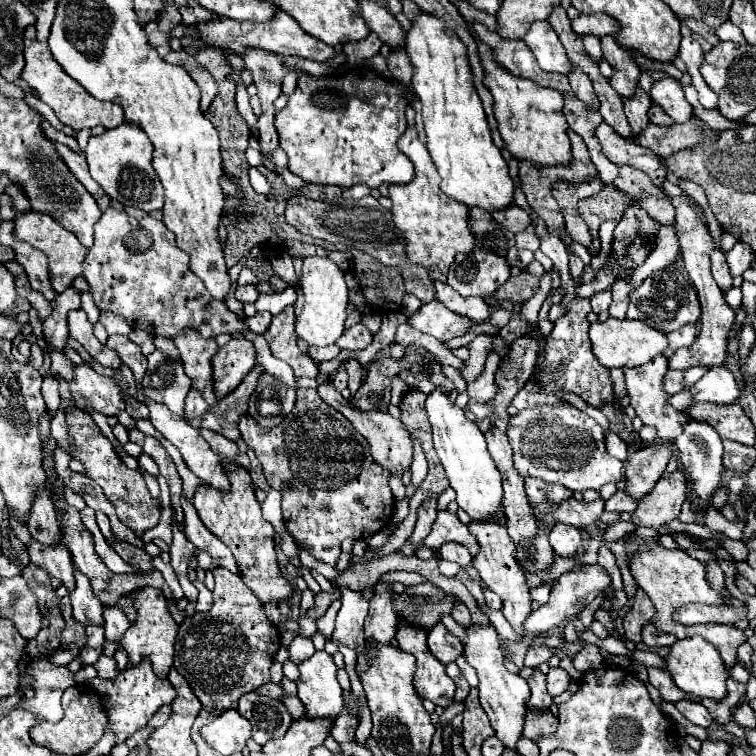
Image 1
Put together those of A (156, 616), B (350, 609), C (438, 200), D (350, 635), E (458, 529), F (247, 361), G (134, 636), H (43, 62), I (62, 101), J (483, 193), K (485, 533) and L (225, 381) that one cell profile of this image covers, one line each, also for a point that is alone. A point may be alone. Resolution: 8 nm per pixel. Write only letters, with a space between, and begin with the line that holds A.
A G
B D
C
E
F L
H I
J
K

